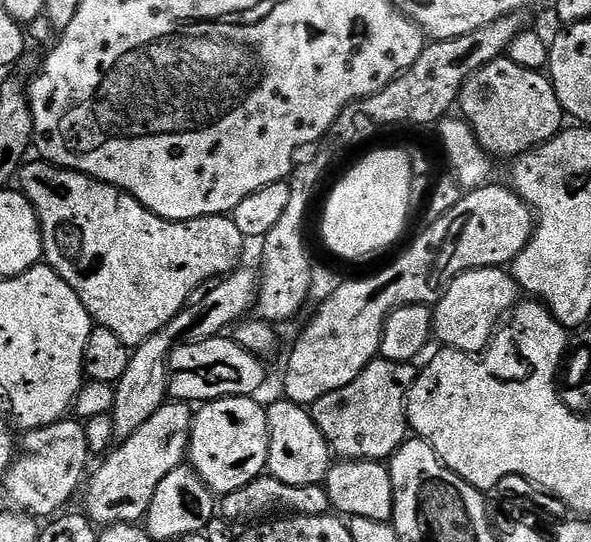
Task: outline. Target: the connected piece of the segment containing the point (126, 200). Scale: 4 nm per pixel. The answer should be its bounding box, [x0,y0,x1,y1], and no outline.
[20,161,244,348]

